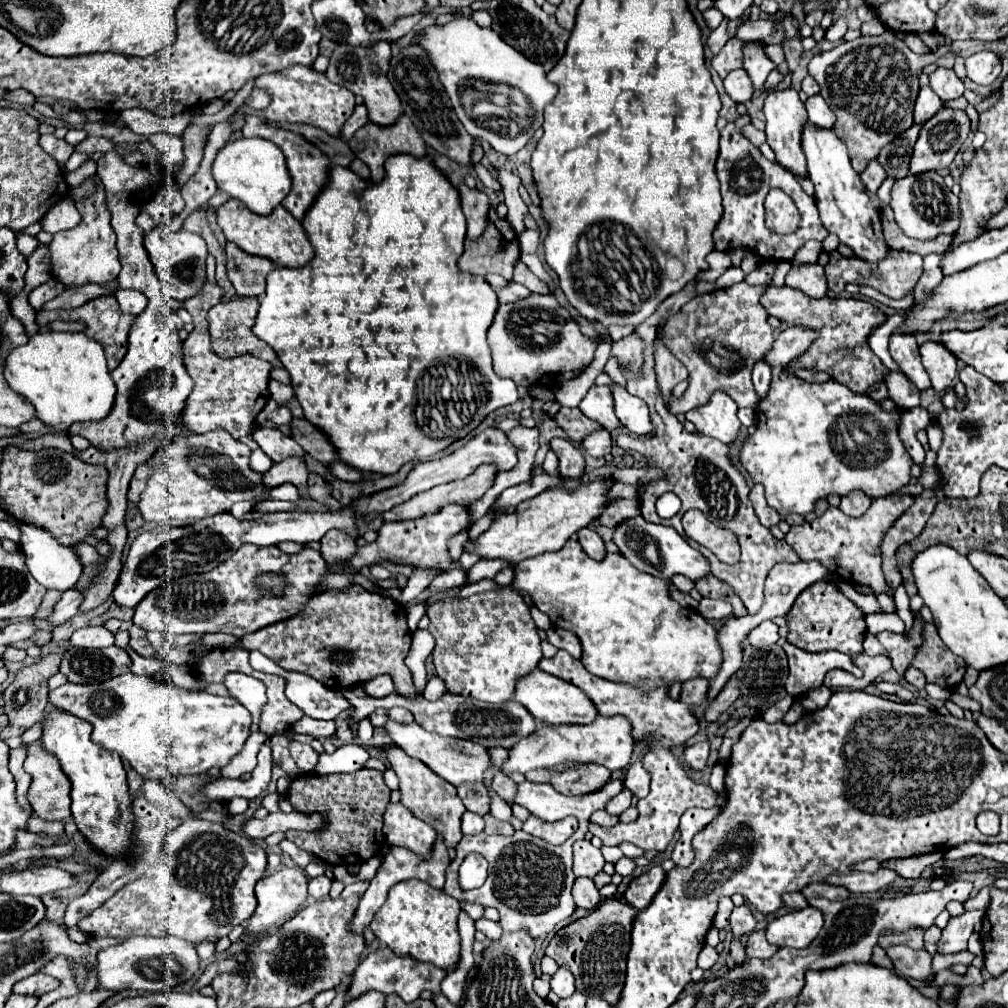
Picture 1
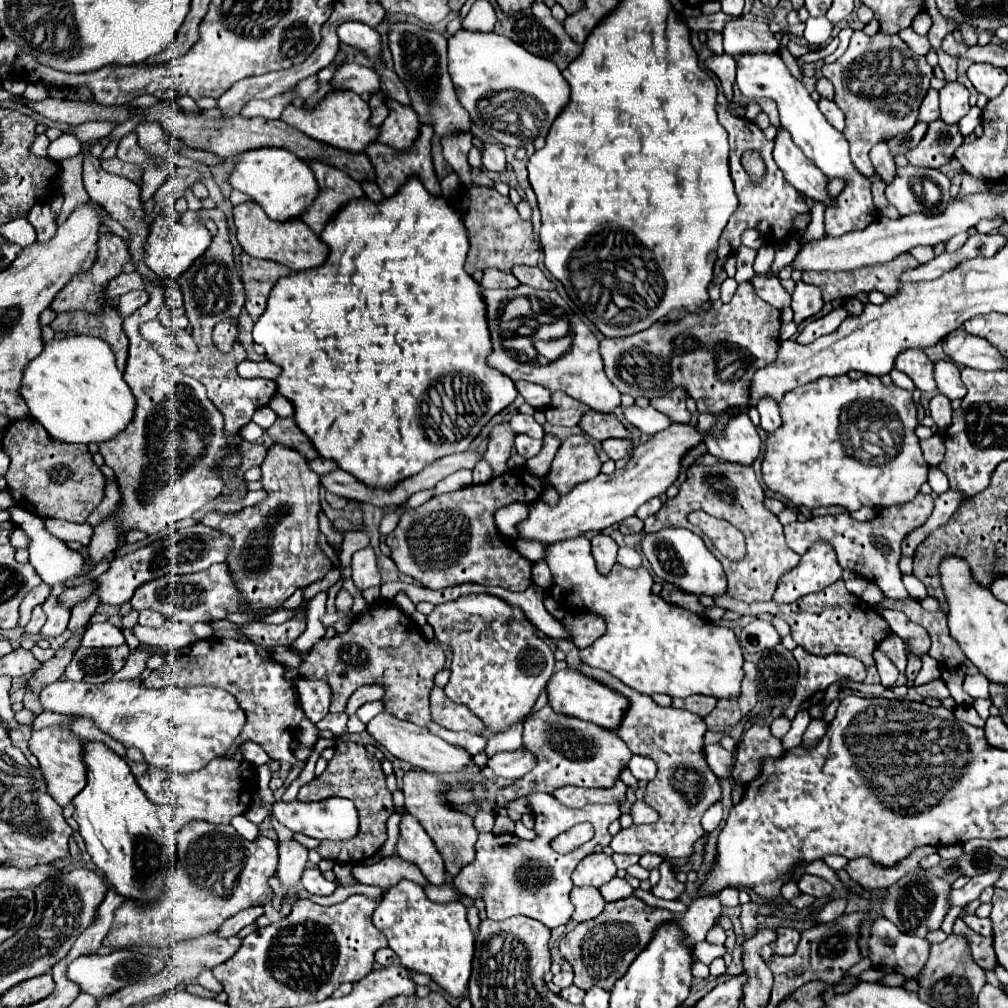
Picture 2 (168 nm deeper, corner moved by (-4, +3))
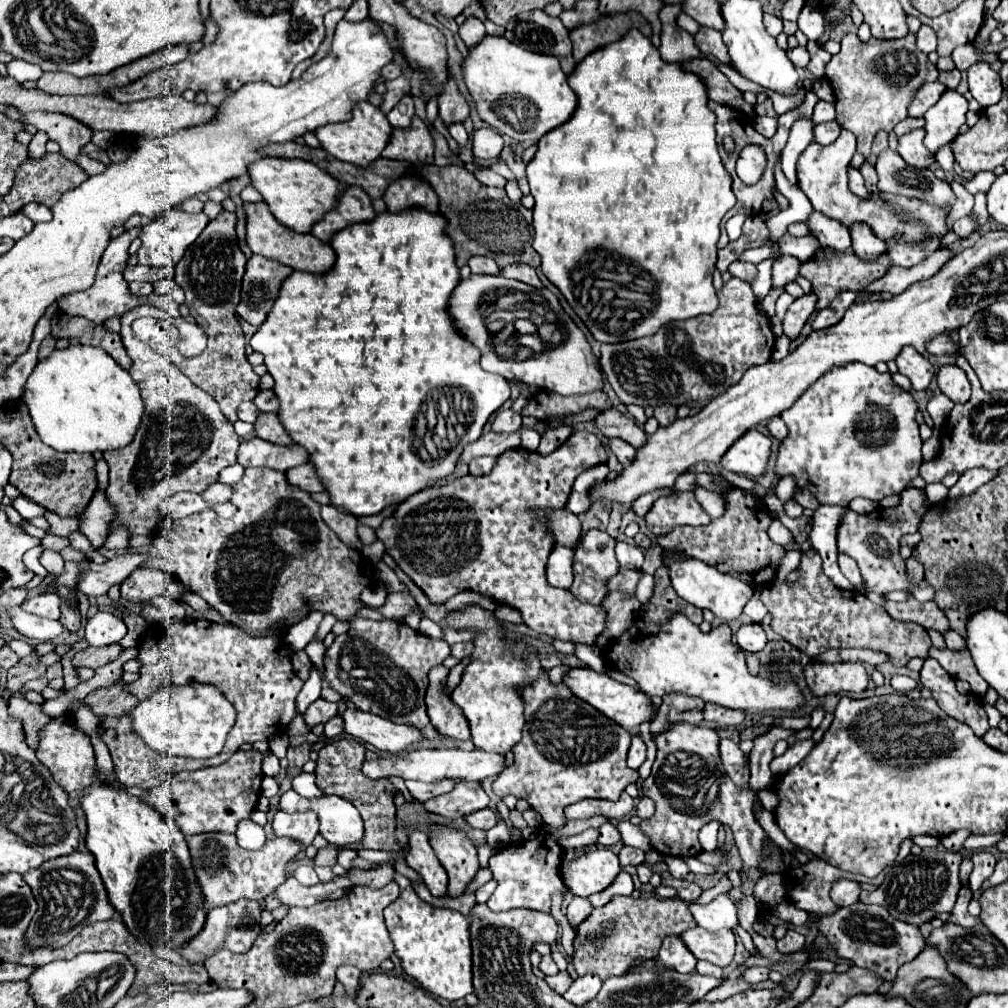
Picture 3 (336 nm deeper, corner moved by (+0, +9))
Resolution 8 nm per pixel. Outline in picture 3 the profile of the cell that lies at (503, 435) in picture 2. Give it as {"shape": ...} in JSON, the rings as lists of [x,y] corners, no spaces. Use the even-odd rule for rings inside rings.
{"shape":[[[501,409],[491,423],[493,433],[515,433],[521,427],[521,415],[513,413],[511,409]]]}

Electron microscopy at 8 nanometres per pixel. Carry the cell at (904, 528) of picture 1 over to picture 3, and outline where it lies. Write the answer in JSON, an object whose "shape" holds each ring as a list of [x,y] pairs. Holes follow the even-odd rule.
{"shape":[[[971,469],[961,473],[959,481],[949,489],[947,499],[957,499],[957,497],[967,497],[975,493],[981,485],[991,481],[997,475],[997,471],[987,471],[987,469]]]}

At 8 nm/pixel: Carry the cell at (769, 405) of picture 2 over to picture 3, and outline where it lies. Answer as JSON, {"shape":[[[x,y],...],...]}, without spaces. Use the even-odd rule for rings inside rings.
{"shape":[[[781,417],[769,419],[769,421],[767,421],[767,429],[769,429],[769,433],[771,433],[775,439],[779,439],[779,441],[787,437],[787,427],[785,427],[785,423],[783,423]]]}

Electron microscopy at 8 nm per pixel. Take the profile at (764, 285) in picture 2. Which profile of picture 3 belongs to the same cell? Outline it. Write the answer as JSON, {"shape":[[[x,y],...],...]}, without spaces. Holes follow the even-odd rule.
{"shape":[[[733,261],[729,265],[729,273],[733,277],[739,277],[743,281],[755,281],[757,279],[757,267],[753,263],[741,263],[741,261]]]}

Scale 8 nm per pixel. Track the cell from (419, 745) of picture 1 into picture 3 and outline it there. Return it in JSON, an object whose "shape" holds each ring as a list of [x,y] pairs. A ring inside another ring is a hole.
{"shape":[[[347,707],[347,711],[339,715],[345,721],[345,733],[363,739],[365,743],[371,743],[375,749],[391,755],[401,755],[409,751],[413,745],[425,741],[423,733],[417,733],[417,729],[413,729],[411,725],[397,725],[373,713]]]}

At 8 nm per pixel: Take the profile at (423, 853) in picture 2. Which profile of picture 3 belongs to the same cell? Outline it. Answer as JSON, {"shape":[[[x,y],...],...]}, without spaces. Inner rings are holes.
{"shape":[[[411,829],[409,833],[409,851],[405,855],[405,861],[411,869],[415,869],[427,889],[431,891],[431,895],[435,897],[441,897],[447,893],[447,873],[445,869],[439,865],[439,859],[435,857],[431,845],[429,845],[429,839],[423,831],[419,829]]]}

